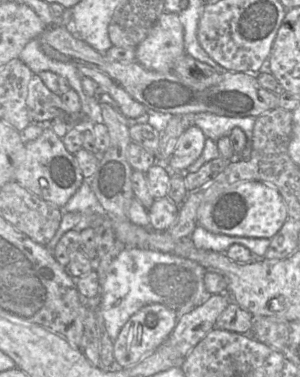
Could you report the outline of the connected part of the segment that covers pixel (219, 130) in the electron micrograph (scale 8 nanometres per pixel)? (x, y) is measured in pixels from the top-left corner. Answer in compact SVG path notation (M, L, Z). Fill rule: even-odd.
M207 112L196 113L194 116L194 125L199 127L206 138L217 142L224 136L229 136L232 129L239 127L246 136L246 145L242 153L232 160L246 160L250 157L252 148L253 127L256 117L229 117L221 116Z

